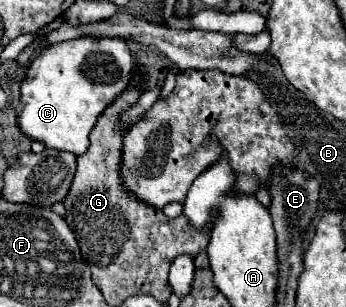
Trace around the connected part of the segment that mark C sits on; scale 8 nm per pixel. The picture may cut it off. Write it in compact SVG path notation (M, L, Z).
M81 36L75 40L47 46L27 68L27 76L21 84L21 102L17 106L19 128L33 140L43 142L47 148L67 150L73 154L85 152L89 146L89 132L95 126L97 116L127 88L129 74L133 68L133 56L127 42L121 38Z

